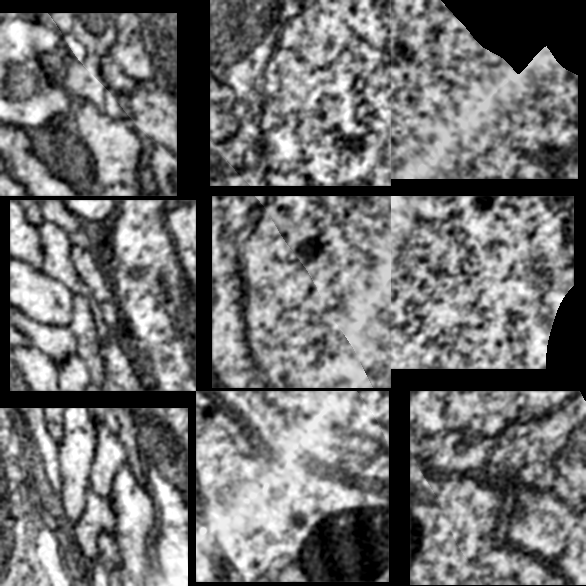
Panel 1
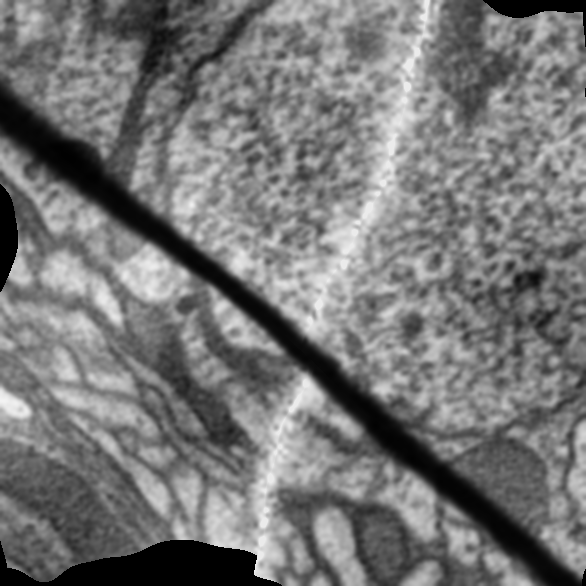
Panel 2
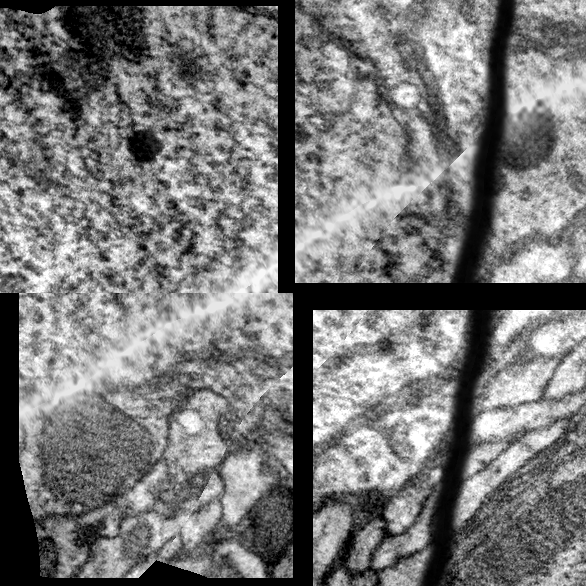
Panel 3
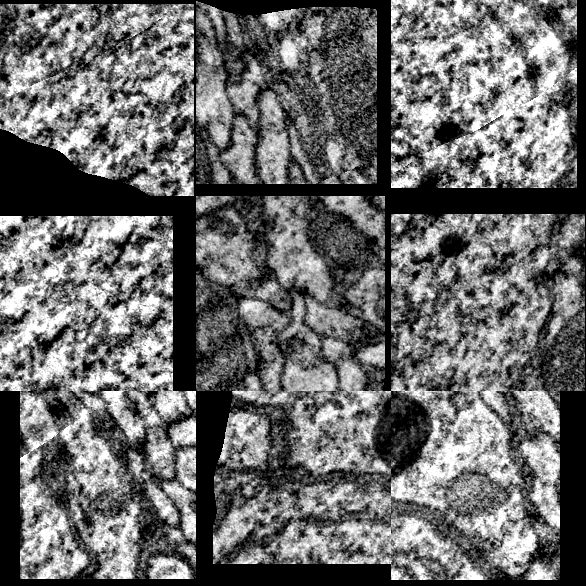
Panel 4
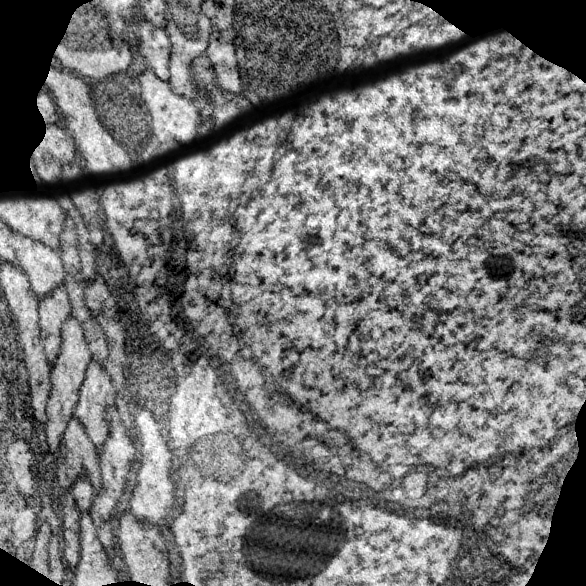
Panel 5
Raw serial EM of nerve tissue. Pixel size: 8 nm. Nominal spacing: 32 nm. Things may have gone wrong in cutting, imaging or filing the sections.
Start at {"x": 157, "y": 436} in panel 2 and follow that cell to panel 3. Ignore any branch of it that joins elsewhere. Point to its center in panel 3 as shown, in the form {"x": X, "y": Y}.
{"x": 498, "y": 423}

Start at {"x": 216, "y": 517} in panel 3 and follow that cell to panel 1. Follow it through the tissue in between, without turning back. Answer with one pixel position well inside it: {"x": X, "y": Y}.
{"x": 88, "y": 84}

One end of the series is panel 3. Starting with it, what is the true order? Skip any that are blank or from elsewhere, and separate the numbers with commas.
3, 5, 2, 1, 4

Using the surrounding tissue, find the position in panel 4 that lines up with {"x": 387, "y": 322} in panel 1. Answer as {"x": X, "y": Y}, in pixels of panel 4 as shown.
{"x": 166, "y": 273}

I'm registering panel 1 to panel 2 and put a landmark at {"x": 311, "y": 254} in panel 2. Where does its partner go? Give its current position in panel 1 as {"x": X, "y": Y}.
{"x": 362, "y": 272}

